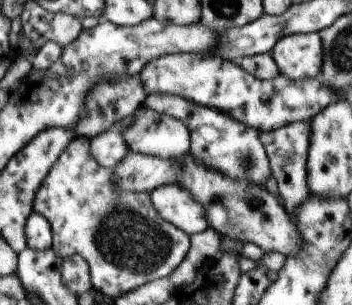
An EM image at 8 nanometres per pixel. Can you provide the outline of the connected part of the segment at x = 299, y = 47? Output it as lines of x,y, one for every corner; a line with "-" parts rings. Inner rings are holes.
318,33
286,34
270,51
275,73
286,80
298,81
319,76
322,52

